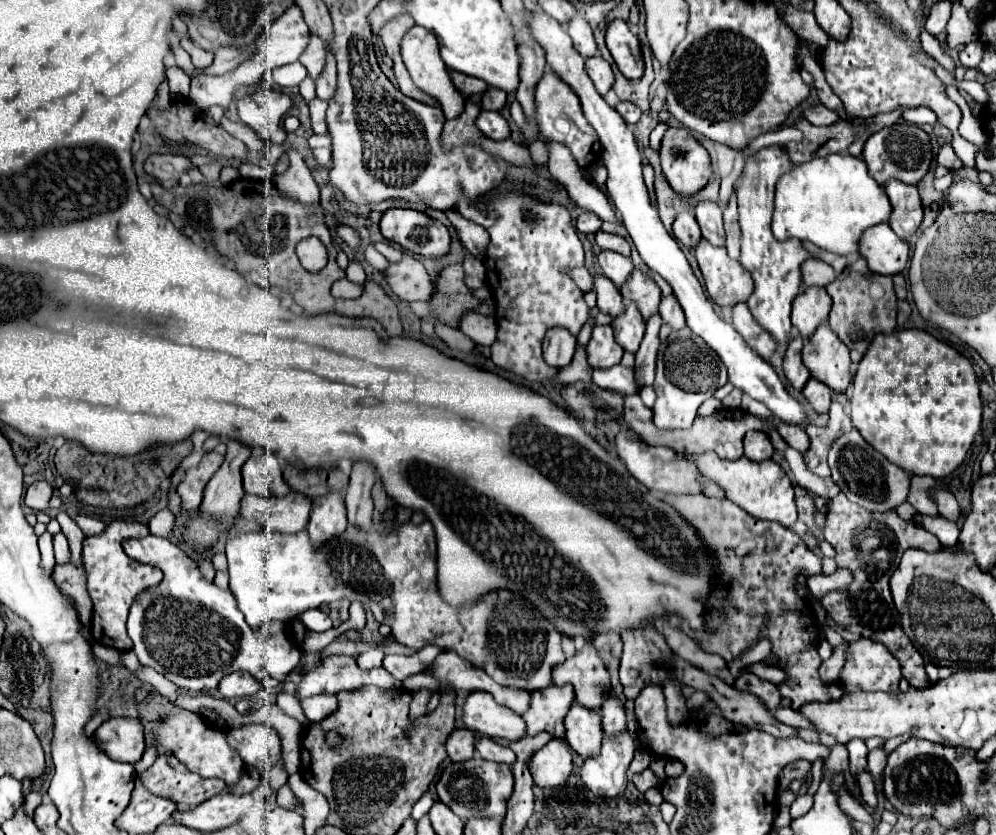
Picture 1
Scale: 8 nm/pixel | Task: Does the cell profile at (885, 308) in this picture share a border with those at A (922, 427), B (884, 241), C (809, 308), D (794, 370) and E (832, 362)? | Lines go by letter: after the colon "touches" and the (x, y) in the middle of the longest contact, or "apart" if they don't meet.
A: touches (876, 335)
B: touches (872, 269)
C: touches (831, 301)
D: apart
E: touches (838, 337)

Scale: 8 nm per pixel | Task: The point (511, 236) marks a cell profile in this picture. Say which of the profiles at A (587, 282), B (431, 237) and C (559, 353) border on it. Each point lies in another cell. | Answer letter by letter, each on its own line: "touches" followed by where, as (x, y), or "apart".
A: touches (574, 279)
B: apart
C: touches (542, 343)

